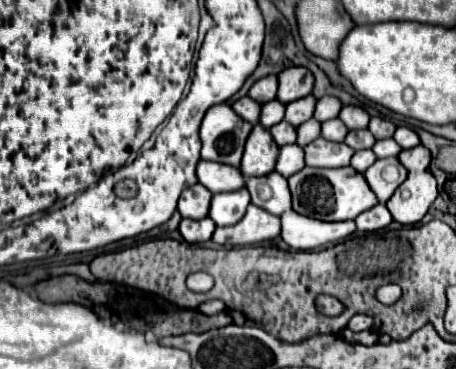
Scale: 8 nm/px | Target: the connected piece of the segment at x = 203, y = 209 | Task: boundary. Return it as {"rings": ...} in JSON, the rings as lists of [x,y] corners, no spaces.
{"rings":[[[196,183],[180,195],[178,211],[186,219],[202,219],[208,215],[210,199],[212,199],[212,193],[204,185]]]}

